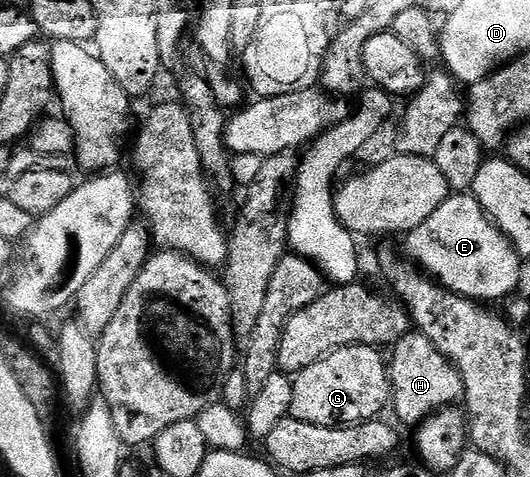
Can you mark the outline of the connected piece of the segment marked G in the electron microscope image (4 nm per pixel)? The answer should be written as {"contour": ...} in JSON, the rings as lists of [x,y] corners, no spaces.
{"contour":[[[343,347],[330,353],[325,359],[314,361],[306,369],[295,372],[292,379],[292,408],[290,415],[298,421],[310,425],[328,427],[346,427],[353,423],[375,420],[380,410],[387,408],[390,403],[390,384],[386,359],[374,347]]]}

